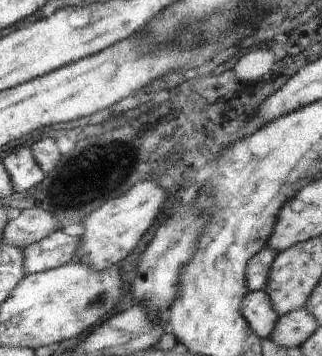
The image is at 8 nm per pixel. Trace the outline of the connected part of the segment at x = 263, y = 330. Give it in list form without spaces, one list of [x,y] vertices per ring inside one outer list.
[[[264,290],[246,292],[241,299],[240,313],[261,339],[270,337],[279,318]]]

